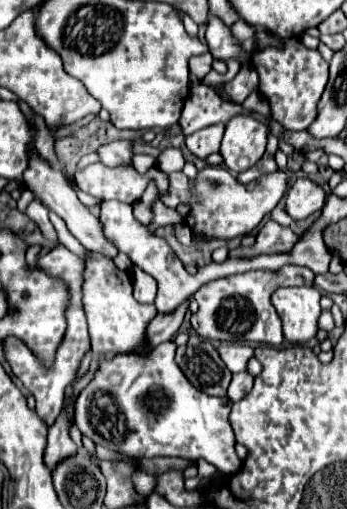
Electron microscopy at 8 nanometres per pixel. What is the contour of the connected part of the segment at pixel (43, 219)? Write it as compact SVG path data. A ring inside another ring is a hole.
M33 199L33 201L27 205L25 213L29 215L29 219L33 219L33 221L37 221L37 223L39 223L39 227L41 227L43 235L45 235L49 241L55 241L55 239L57 239L55 229L53 229L53 225L51 225L49 217L47 217L47 209L45 209L37 199Z

